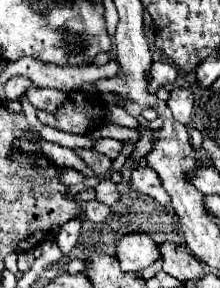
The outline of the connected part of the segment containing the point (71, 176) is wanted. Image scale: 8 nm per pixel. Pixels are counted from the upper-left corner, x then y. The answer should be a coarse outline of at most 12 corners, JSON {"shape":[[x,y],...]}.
{"shape":[[63,168],[60,180],[66,186],[80,183],[85,176],[73,168]]}

